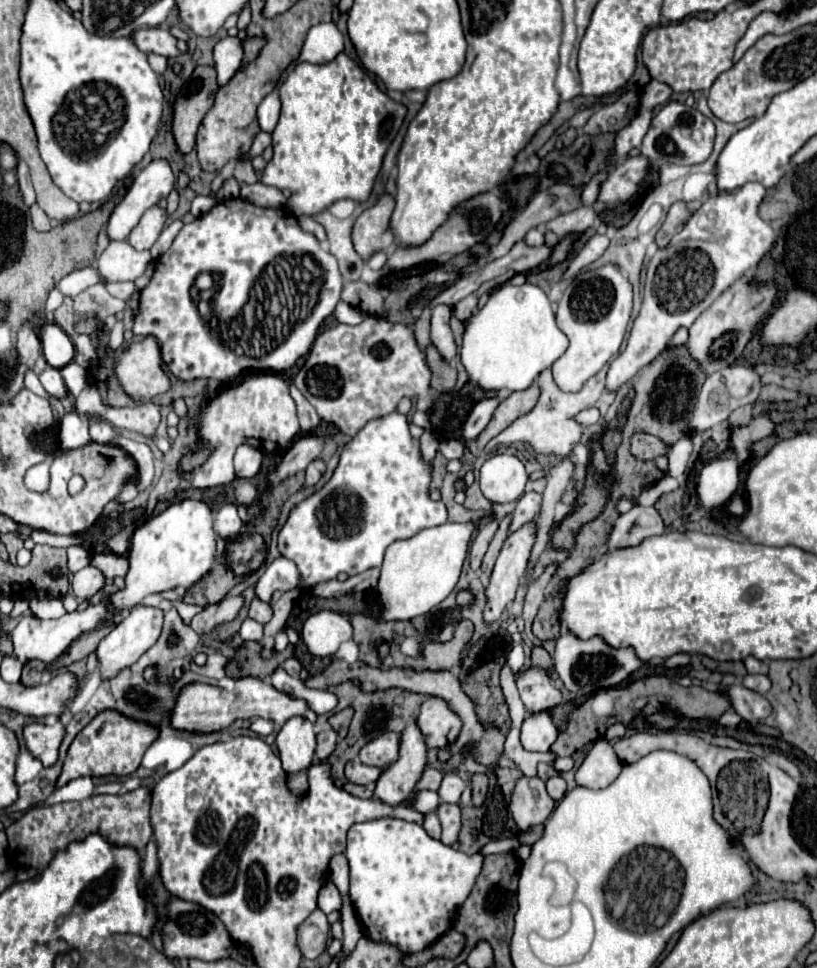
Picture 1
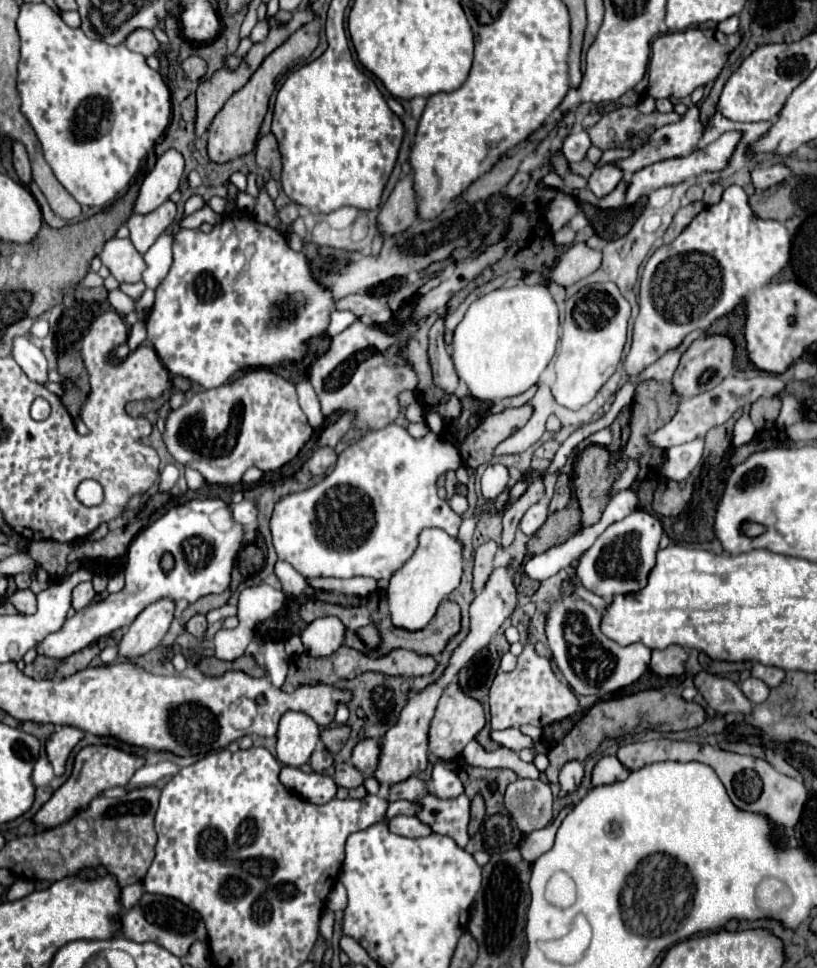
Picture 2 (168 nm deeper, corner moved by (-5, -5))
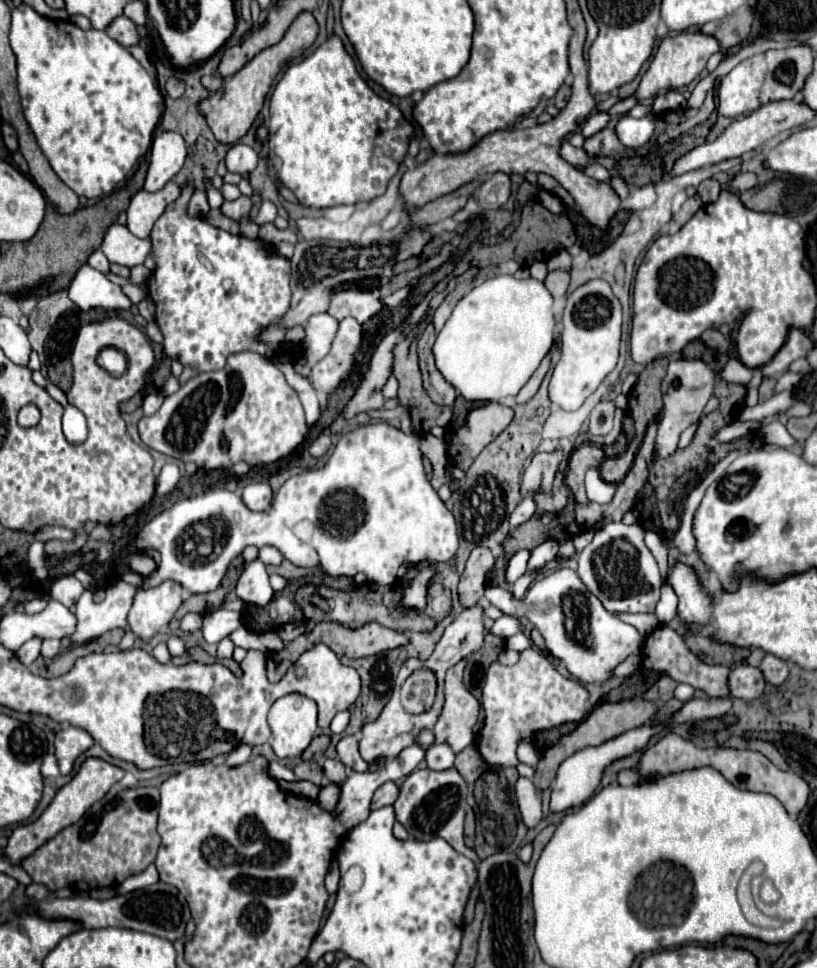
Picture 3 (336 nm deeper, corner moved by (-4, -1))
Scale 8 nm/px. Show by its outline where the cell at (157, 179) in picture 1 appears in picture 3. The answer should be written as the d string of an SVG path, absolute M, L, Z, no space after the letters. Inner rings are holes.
M172 131L156 133L144 189L148 193L164 189L164 185L172 181L172 177L184 167L184 159L186 159L186 143L182 135Z

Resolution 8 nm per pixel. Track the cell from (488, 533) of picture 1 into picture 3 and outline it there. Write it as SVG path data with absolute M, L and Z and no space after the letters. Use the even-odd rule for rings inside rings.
M476 547L468 561L466 561L466 569L460 577L460 585L458 585L458 595L460 595L460 603L464 607L476 605L486 591L486 575L492 571L494 567L494 555L488 547Z

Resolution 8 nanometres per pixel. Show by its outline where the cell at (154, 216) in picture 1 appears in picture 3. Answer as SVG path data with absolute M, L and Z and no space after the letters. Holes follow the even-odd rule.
M170 181L162 191L156 193L146 193L138 191L128 207L128 229L132 235L146 239L150 237L150 231L154 223L160 219L160 215L166 211L170 203L174 203L180 197L180 187Z

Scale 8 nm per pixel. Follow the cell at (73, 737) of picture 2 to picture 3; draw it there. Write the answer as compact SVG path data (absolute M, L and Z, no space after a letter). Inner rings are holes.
M62 725L62 729L56 733L54 747L56 747L56 761L62 775L68 775L72 771L72 765L80 753L84 753L94 739L80 727Z

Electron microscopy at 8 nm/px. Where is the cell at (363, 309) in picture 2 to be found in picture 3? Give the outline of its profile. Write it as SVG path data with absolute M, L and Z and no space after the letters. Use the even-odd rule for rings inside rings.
M342 289L332 295L328 313L334 315L336 319L354 317L354 319L358 319L358 323L366 323L380 309L382 309L382 303L372 293L356 291L356 289Z

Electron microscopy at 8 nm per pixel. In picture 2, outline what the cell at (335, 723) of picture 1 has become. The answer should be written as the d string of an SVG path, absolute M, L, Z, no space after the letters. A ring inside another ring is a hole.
M339 725L339 727L329 727L329 729L323 729L321 731L321 743L325 745L325 749L335 755L347 741L349 737L349 727L347 725Z

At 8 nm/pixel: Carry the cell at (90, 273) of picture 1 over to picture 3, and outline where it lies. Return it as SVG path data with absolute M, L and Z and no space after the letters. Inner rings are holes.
M98 249L98 251L94 251L94 253L90 255L88 265L90 265L90 267L94 267L94 269L98 269L100 273L108 273L108 267L110 267L108 259L102 255L102 251L100 251L100 249Z

